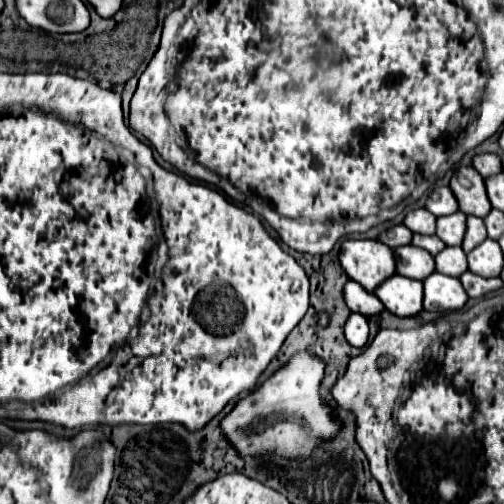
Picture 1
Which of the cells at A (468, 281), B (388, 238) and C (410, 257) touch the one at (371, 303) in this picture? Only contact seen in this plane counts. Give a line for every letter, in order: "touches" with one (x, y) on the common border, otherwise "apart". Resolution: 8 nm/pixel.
A: apart
B: apart
C: apart

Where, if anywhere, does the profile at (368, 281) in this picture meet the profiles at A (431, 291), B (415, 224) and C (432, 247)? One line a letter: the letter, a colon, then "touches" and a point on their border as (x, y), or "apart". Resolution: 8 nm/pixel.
A: apart
B: apart
C: apart

